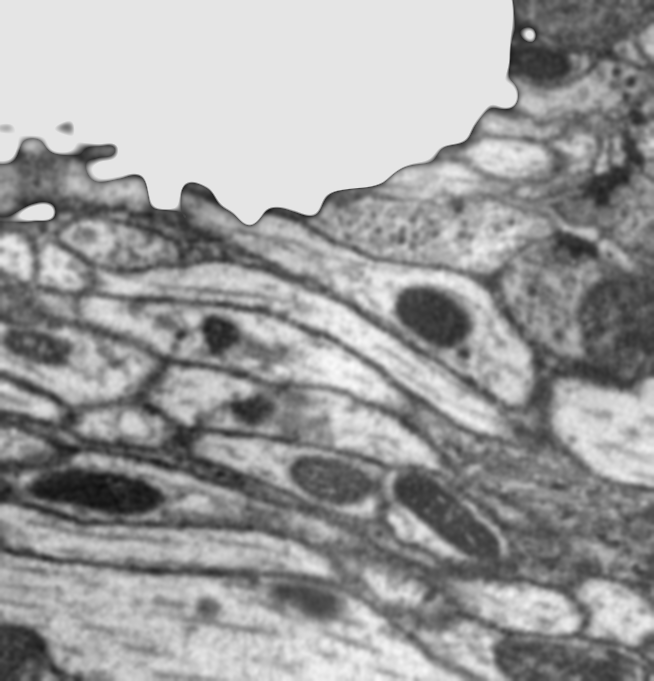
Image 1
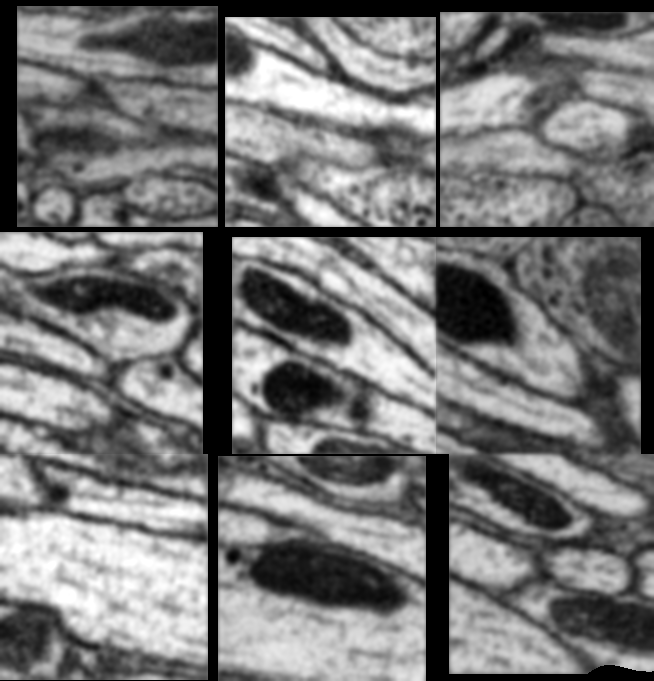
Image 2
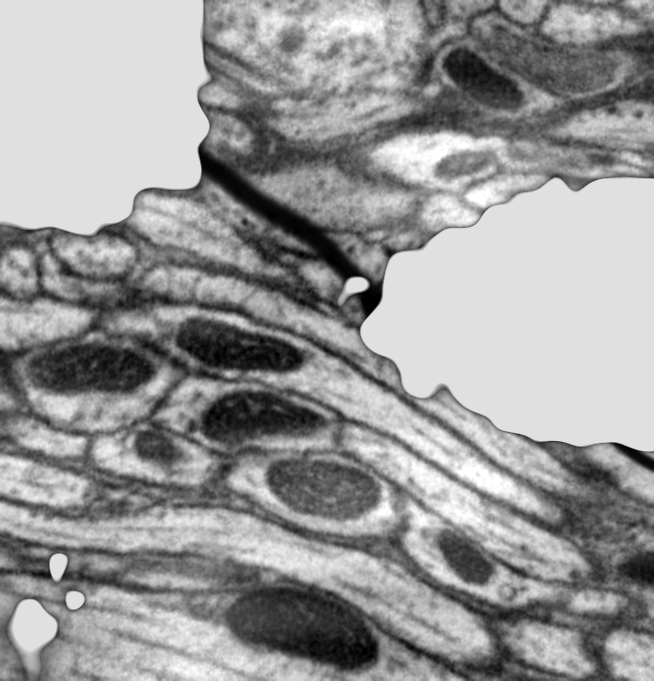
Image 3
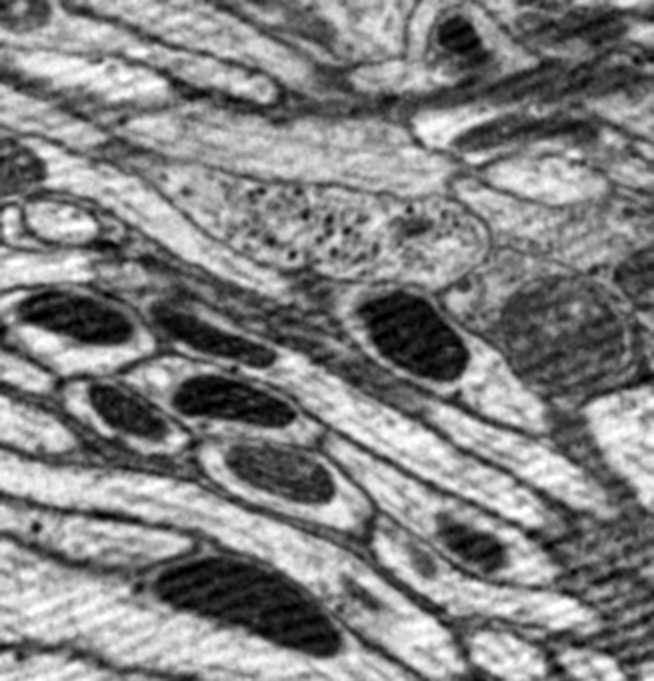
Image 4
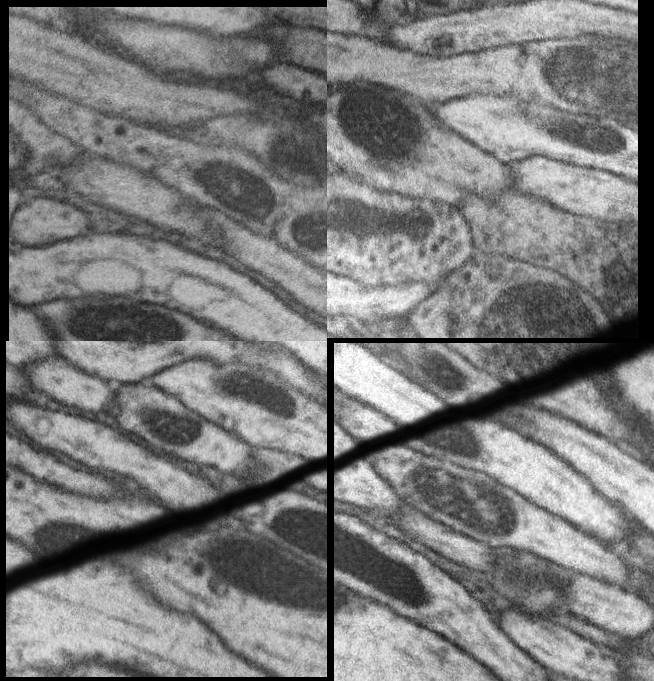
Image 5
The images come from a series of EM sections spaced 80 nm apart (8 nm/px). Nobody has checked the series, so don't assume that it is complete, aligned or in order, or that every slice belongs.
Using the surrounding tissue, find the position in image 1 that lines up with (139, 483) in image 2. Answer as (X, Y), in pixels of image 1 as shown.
(114, 523)

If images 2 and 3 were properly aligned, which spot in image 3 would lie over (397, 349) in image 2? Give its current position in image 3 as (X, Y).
(337, 366)

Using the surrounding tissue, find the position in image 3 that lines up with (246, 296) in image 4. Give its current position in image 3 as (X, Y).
(273, 296)

